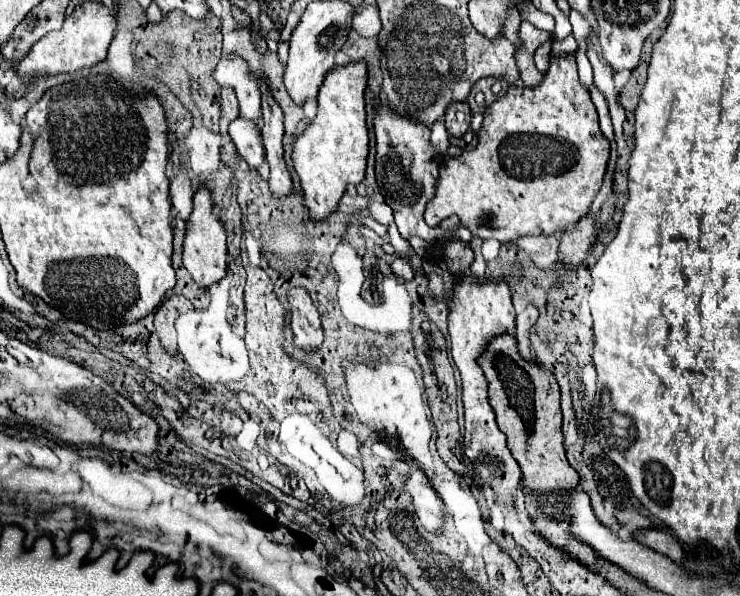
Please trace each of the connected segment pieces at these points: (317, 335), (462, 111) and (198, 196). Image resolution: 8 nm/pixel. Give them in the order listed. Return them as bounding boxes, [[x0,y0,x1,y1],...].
[[287,286,323,350],[445,102,471,138],[183,188,229,288]]

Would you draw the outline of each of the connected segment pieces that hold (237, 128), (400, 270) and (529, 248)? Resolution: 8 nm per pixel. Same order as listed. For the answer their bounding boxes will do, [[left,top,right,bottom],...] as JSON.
[[229,118,265,170],[391,258,413,282],[515,234,559,268]]

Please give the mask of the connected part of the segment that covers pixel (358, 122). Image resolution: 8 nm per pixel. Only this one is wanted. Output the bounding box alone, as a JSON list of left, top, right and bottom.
[293,62,369,220]

